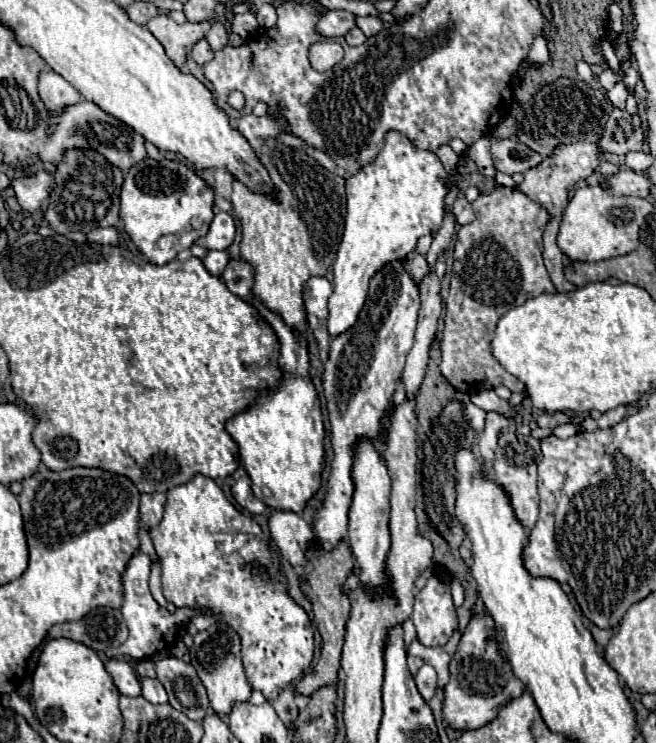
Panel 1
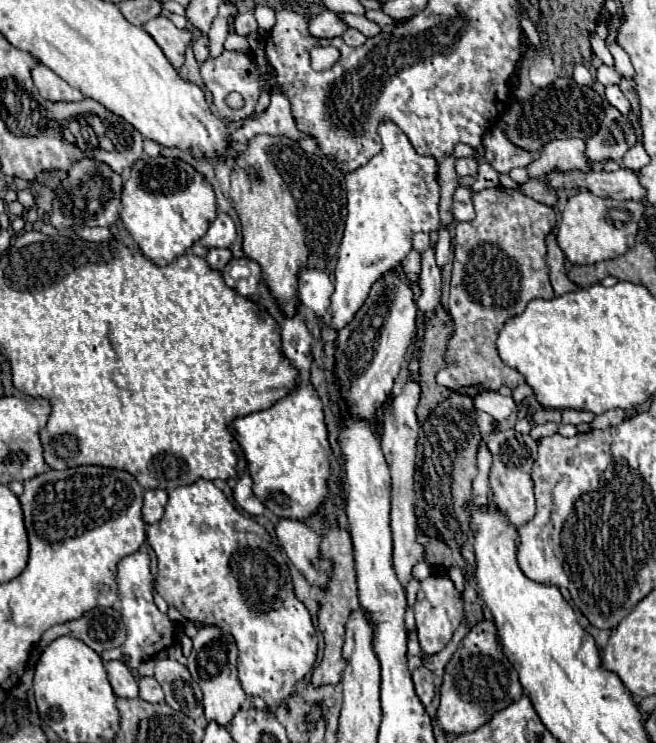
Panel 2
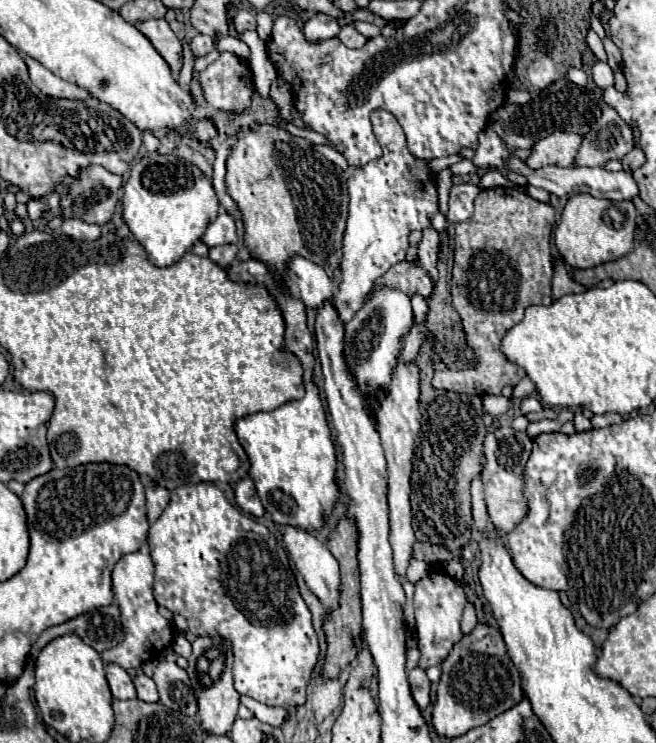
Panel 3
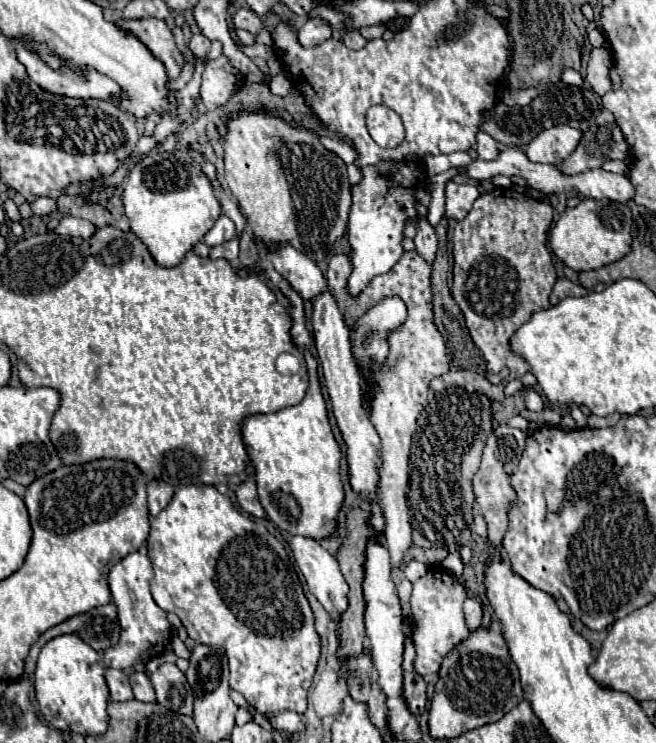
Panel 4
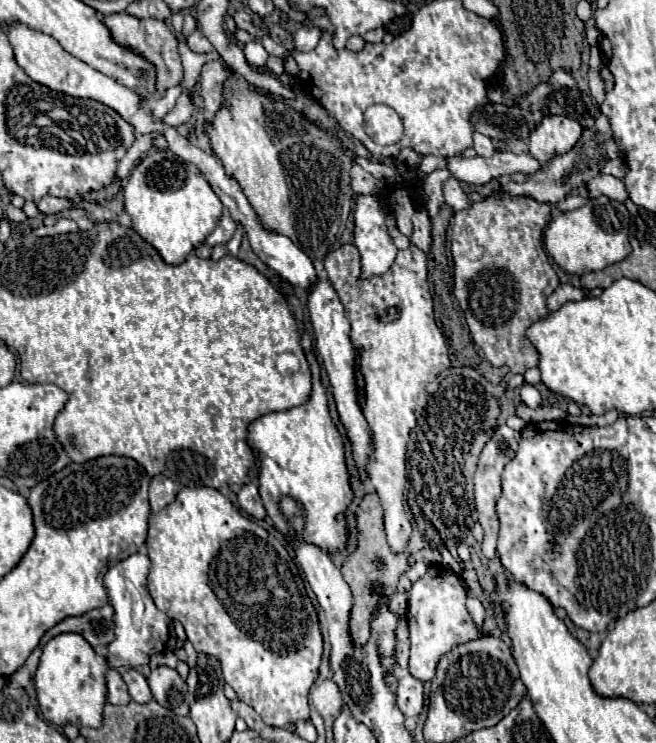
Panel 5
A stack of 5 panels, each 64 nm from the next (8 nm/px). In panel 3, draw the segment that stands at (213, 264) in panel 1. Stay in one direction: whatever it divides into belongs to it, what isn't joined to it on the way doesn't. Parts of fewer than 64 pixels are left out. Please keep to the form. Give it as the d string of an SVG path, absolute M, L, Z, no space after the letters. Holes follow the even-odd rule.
M226 244L226 246L216 246L210 250L208 256L214 264L218 264L220 268L228 268L228 264L232 264L232 260L236 258L236 246Z

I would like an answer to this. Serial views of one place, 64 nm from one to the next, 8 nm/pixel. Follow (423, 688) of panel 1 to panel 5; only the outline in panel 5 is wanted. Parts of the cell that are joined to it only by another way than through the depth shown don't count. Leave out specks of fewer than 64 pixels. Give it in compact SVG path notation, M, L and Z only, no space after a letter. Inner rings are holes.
M404 668L396 670L396 678L398 678L398 688L396 688L398 708L402 710L404 716L418 716L424 708L424 686L422 686L422 682L418 678L414 678Z

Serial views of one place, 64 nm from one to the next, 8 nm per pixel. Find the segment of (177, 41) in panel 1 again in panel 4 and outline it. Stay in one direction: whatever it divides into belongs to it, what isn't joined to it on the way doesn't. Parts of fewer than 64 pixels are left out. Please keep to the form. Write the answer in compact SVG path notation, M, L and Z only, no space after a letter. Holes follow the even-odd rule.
M144 18L144 20L118 20L122 28L132 32L138 40L142 40L150 52L166 66L168 80L176 80L182 70L182 52L178 50L174 36L164 20Z

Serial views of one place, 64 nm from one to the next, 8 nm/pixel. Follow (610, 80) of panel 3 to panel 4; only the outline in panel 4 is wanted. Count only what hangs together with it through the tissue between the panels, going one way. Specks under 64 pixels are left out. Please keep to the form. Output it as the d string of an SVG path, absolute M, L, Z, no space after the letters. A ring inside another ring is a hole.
M596 48L592 50L592 56L590 56L590 62L588 62L588 68L586 68L586 82L590 82L590 86L594 88L596 94L604 96L610 88L612 88L612 82L610 82L610 58L608 58L608 50L606 48Z

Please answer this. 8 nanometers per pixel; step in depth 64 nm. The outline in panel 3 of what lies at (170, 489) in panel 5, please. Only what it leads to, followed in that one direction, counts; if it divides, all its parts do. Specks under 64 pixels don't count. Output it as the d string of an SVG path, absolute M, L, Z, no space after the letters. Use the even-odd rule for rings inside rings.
M148 486L146 488L146 516L148 522L156 522L162 514L162 510L168 506L170 492L160 486Z

